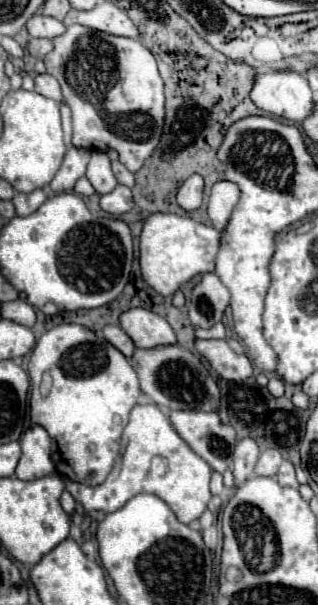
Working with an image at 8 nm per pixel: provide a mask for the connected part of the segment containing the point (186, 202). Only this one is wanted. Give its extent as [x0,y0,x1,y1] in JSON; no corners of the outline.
[176,174,204,212]

